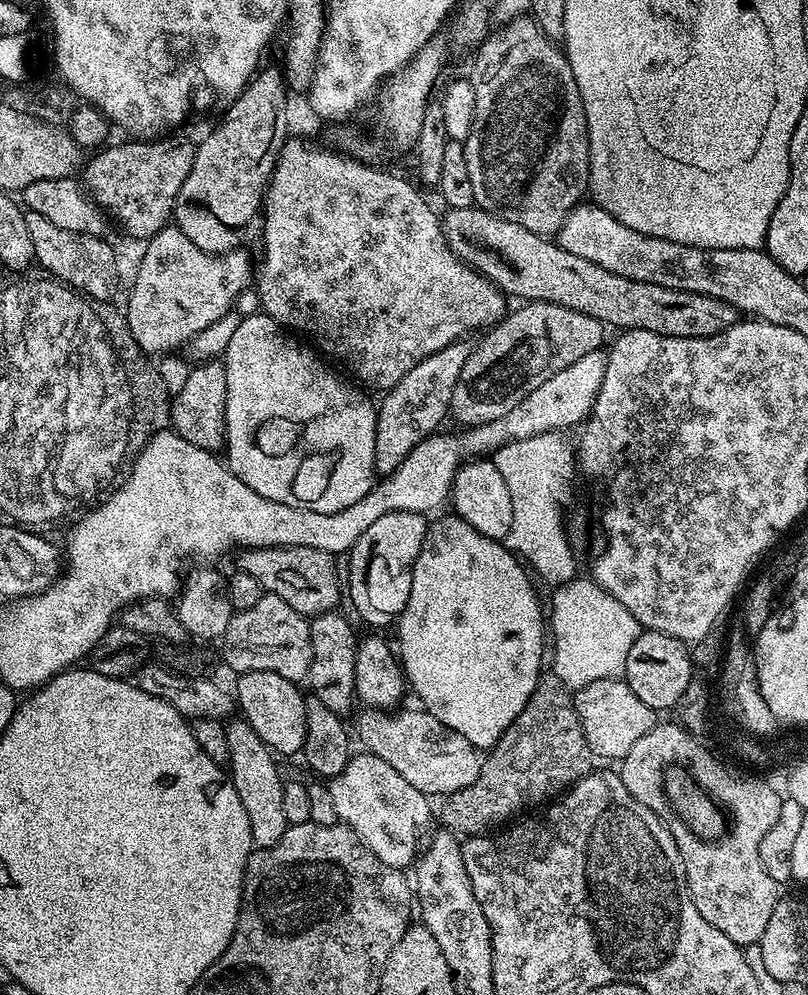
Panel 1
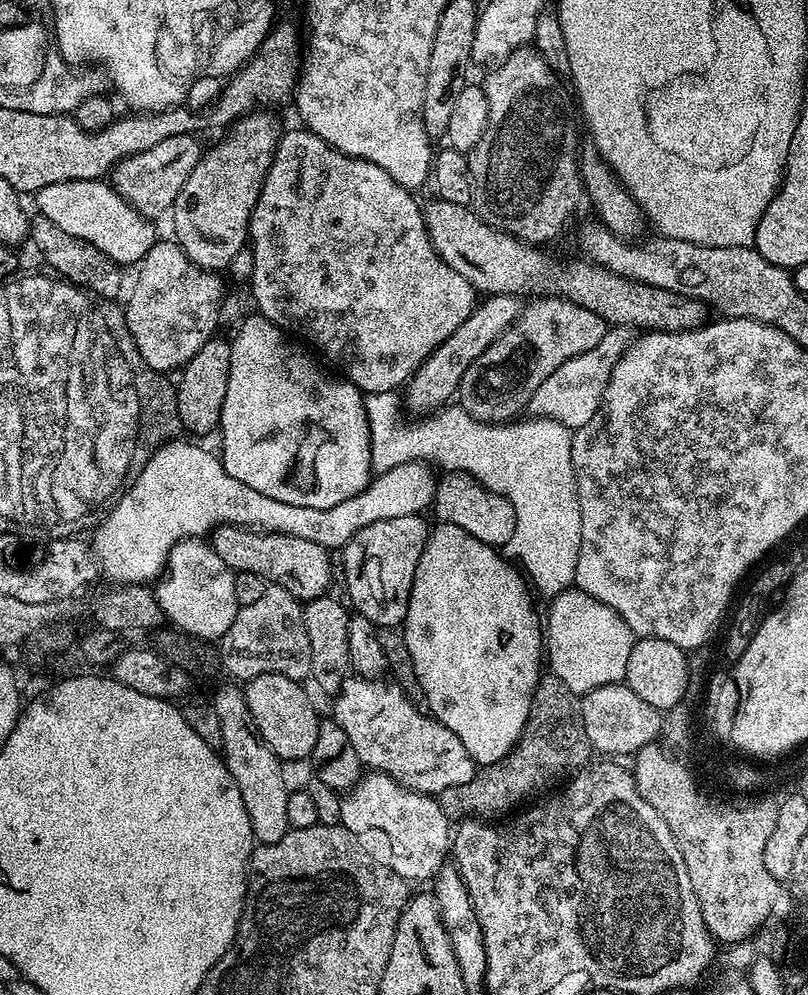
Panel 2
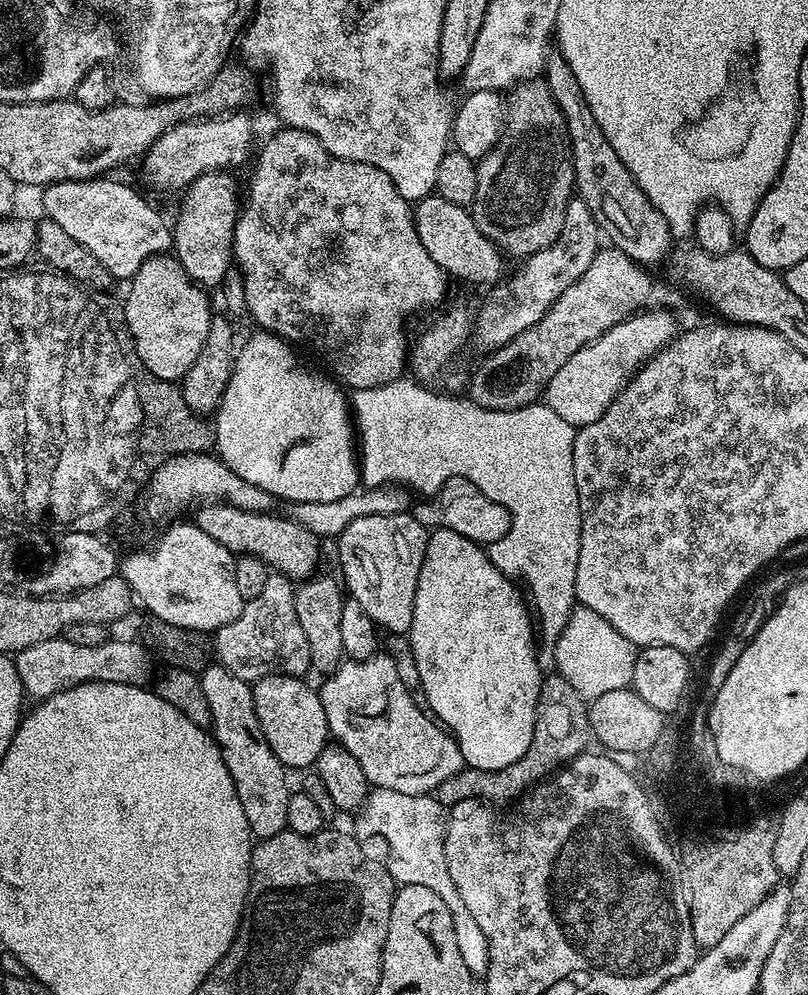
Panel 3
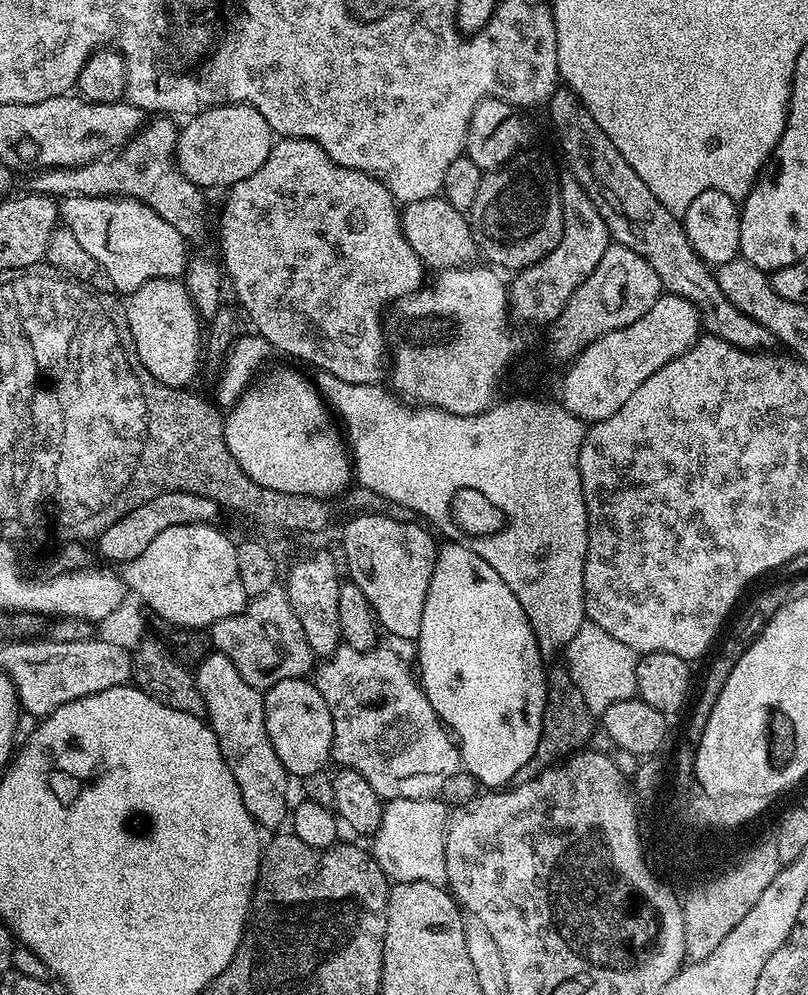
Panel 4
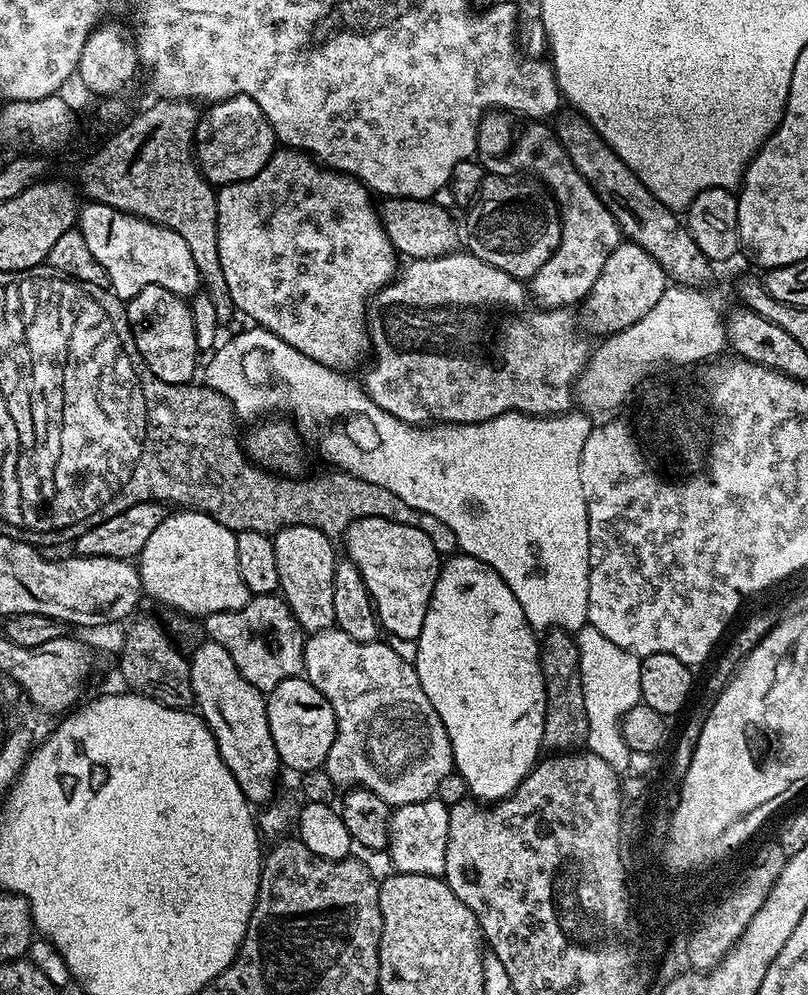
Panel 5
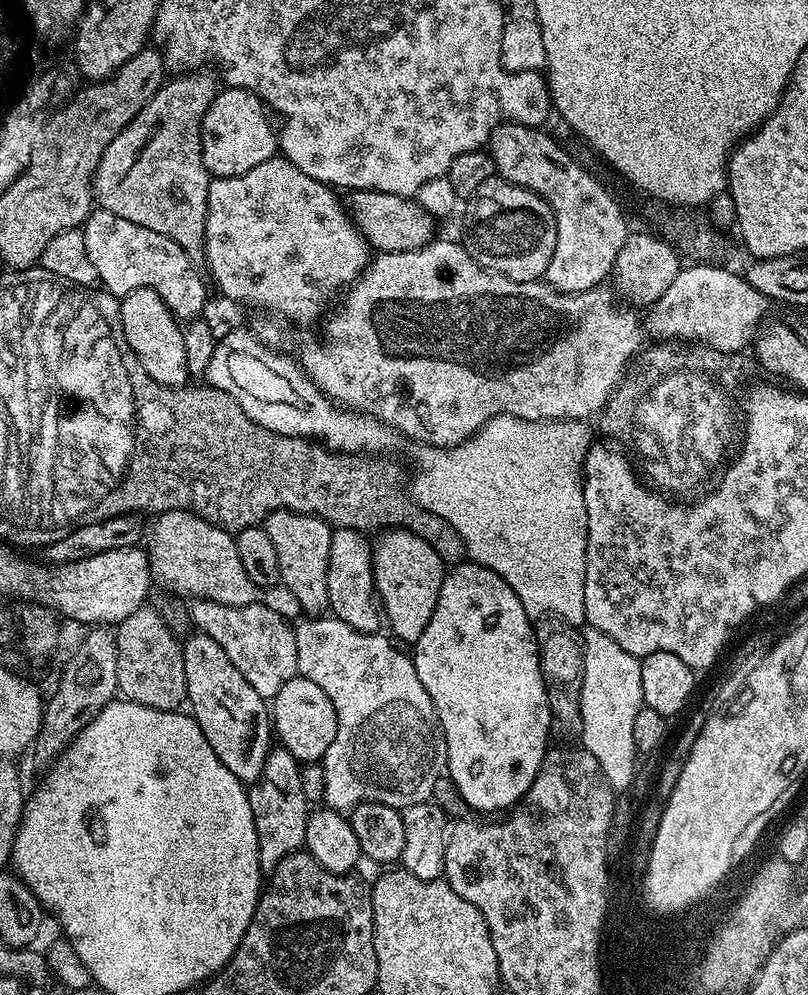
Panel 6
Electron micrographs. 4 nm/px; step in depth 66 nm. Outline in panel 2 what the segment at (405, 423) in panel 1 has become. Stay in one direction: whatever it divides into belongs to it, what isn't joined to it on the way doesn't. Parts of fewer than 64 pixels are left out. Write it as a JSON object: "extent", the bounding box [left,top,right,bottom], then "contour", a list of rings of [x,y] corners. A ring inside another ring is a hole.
{"extent":[406,294,521,414],"contour":[[[492,294],[485,300],[488,300],[485,304],[484,301],[477,303],[470,318],[466,318],[466,322],[462,322],[462,326],[458,326],[458,330],[454,330],[454,334],[450,334],[450,338],[446,338],[446,342],[439,344],[424,359],[422,366],[408,381],[406,408],[409,413],[412,411],[418,412],[414,414],[429,414],[447,405],[459,393],[460,383],[466,370],[470,370],[470,366],[474,366],[477,358],[521,316],[521,297]]]}

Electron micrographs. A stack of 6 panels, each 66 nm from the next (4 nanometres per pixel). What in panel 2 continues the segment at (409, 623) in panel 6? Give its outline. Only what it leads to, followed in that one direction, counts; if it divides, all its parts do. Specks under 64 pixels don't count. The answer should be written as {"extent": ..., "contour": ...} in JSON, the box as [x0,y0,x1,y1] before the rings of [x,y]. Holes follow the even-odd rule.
{"extent":[342,515,429,629],"contour":[[[423,515],[407,516],[406,518],[386,518],[386,522],[374,522],[372,526],[366,526],[350,538],[350,542],[342,549],[344,555],[344,584],[348,587],[347,599],[352,599],[351,607],[359,615],[365,616],[377,629],[399,629],[406,618],[406,610],[410,602],[410,590],[414,570],[418,566],[418,558],[422,558],[424,543],[428,537],[429,525],[424,525]]]}

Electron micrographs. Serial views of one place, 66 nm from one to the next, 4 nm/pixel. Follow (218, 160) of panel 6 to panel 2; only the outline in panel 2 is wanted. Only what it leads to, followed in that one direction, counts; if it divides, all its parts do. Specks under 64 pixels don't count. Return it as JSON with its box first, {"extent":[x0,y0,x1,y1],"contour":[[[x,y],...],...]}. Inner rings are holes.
{"extent":[110,134,202,218],"contour":[[[178,134],[166,138],[166,142],[158,142],[158,146],[150,146],[150,150],[142,150],[138,154],[128,156],[116,163],[110,172],[110,183],[115,192],[134,206],[142,215],[157,218],[169,211],[178,198],[178,190],[186,186],[186,178],[190,178],[190,170],[198,166],[202,155],[202,147],[195,135]]]}

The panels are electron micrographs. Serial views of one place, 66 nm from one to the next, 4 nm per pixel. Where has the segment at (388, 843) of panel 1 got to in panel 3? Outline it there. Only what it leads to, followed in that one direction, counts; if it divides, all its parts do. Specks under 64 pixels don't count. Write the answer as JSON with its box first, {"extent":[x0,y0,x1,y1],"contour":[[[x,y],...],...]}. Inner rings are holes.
{"extent":[354,787,488,978],"contour":[[[373,787],[368,794],[364,807],[355,813],[356,829],[354,835],[362,850],[374,862],[387,870],[397,885],[413,884],[426,886],[446,902],[446,910],[454,918],[454,938],[458,941],[458,951],[462,953],[462,962],[473,977],[484,978],[488,975],[488,939],[482,934],[478,922],[466,910],[458,886],[446,870],[446,850],[444,849],[444,825],[446,809],[436,801],[435,795],[398,794],[398,790],[386,790]]]}

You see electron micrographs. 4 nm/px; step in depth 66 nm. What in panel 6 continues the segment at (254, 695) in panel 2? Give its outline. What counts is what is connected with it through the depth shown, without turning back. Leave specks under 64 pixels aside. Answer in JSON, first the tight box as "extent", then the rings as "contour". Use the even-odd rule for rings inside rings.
{"extent":[270,674,338,762],"contour":[[[297,674],[278,690],[278,694],[270,701],[270,719],[275,739],[279,747],[285,748],[294,758],[301,762],[323,761],[330,742],[334,742],[334,734],[338,730],[338,722],[334,714],[334,702],[326,698],[326,693],[315,682]]]}

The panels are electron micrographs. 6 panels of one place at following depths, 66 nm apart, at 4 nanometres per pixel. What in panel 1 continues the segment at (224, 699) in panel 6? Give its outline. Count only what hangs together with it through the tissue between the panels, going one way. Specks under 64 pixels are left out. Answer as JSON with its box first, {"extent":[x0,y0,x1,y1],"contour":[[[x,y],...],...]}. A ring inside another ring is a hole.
{"extent":[226,718,289,848],"contour":[[[232,718],[226,724],[226,746],[230,757],[230,779],[242,806],[246,809],[246,818],[250,818],[250,834],[256,848],[269,848],[286,834],[289,824],[282,811],[282,790],[284,780],[276,769],[277,757],[272,749],[254,734],[254,730],[242,718]]]}

